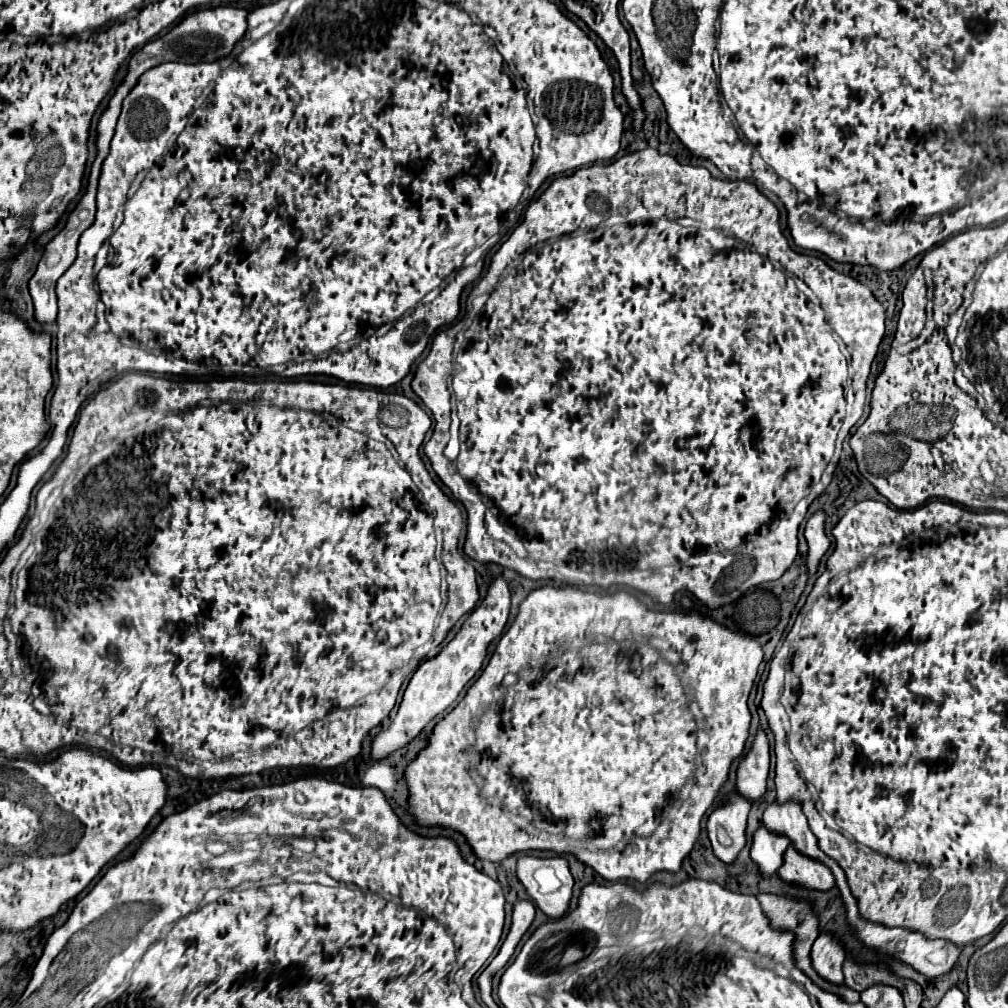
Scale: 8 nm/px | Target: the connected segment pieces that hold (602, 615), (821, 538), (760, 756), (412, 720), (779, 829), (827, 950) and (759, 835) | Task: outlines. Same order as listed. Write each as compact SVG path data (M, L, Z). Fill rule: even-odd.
M559 586L559 587L541 587L541 589L535 589L535 591L531 591L531 593L529 593L529 597L527 597L527 599L525 599L525 601L523 601L523 603L521 603L521 607L519 607L519 613L517 613L517 619L515 619L515 623L513 623L513 625L511 625L511 629L509 629L509 631L507 631L507 633L505 633L505 635L503 635L503 637L501 637L501 639L499 639L499 643L497 643L497 649L495 649L495 653L493 653L493 657L491 657L491 659L489 659L489 663L487 663L487 667L485 667L485 669L483 669L483 673L481 673L481 677L479 677L479 679L477 679L477 681L475 681L475 683L473 683L473 685L471 685L471 687L469 687L469 691L467 691L467 695L465 695L465 697L463 697L463 701L461 701L461 703L459 703L459 705L457 705L457 707L455 707L455 709L453 709L453 711L451 711L451 713L447 713L447 715L445 715L445 717L443 717L443 719L441 719L441 721L439 721L439 723L437 723L437 725L435 725L435 729L433 729L433 735L431 735L431 737L429 737L429 745L427 745L427 749L423 749L423 751L421 751L421 753L419 753L419 755L417 755L417 757L415 757L415 761L411 761L411 763L409 763L409 767L407 767L407 769L405 769L405 779L407 779L407 787L409 787L409 793L411 793L411 795L409 795L409 803L411 803L411 813L413 813L413 815L415 815L415 819L417 819L417 823L419 823L419 825L427 825L427 827L451 827L451 829L455 829L455 831L461 831L461 833L463 833L463 835L465 835L465 837L467 837L467 841L469 841L469 845L471 845L471 847L473 847L473 851L475 851L475 855L477 855L477 857L479 857L479 859L489 859L489 861L501 861L501 859L505 859L505 857L507 857L507 855L511 855L511 853L515 853L515 851L527 851L527 849L553 849L553 851L559 851L559 853L573 853L573 855L575 855L575 857L577 857L577 859L579 859L579 861L583 861L583 863L587 863L587 865L591 865L591 867L593 867L593 869L595 869L595 871L597 871L597 873L599 873L599 875L601 875L601 877L605 877L605 879L609 879L609 881L619 881L619 879L635 879L635 881L647 881L647 879L649 879L649 877L651 877L651 875L653 875L653 873L655 873L655 871L657 871L657 869L667 869L667 871L677 871L677 869L679 869L679 865L681 865L681 861L683 861L683 859L685 859L685 855L687 855L687 853L689 853L689 851L691 851L691 849L693 849L693 845L695 845L695 841L697 841L697 837L699 837L699 829L701 829L701 827L699 827L699 821L701 821L701 817L703 817L703 815L705 815L705 811L707 811L707 809L709 809L709 807L711 807L711 803L713 803L713 801L715 801L715 797L717 797L717 793L719 793L719 787L721 787L721 785L723 785L723 783L725 783L725 779L727 779L727 773L729 773L729 767L731 767L731 761L733 761L733 759L737 759L737 757L739 757L739 755L741 755L741 753L743 753L743 749L745 749L745 741L747 741L747 737L749 737L749 723L751 723L751 711L749 711L749 705L747 705L747 699L749 699L749 693L751 693L751 689L753 689L753 681L755 681L755 677L757 677L757 667L759 667L759 663L761 663L761 659L763 659L763 649L761 649L761 645L759 645L759 643L757 643L757 641L755 641L755 639L751 639L751 637L743 637L743 635L735 635L735 633L731 633L731 631L729 631L729 629L725 629L725 627L723 627L723 625L719 625L719 623L715 623L715 621L711 621L711 619L705 619L705 617L701 617L701 615L699 615L699 613L697 613L697 611L693 611L693 603L691 603L691 601L689 601L689 599L683 599L683 601L681 601L681 603L679 603L679 609L677 609L677 611L649 611L649 609L647 609L647 607L645 607L645 605L641 605L641 603L639 603L639 601L637 601L637 599L635 599L635 597L633 597L633 595L631 595L631 593L627 593L627 591L611 591L611 593L605 593L605 595L603 595L603 593L588 593L588 592L583 592L583 590L580 590L580 589L578 589L578 588L575 588L575 587L572 587L572 586L563 586L563 587L562 587L562 586ZM655 639L661 639L661 641L667 641L667 643L669 643L669 647L670 647L670 648L669 648L669 649L673 649L673 651L675 651L675 653L679 653L679 657L681 657L681 663L683 663L683 667L685 667L685 669L683 669L683 677L687 677L687 685L689 685L689 687L691 687L691 689L693 689L693 691L691 691L691 697L693 697L693 701L695 701L695 703L697 703L697 705L699 705L699 709L701 709L701 713L703 713L703 719L705 719L705 723L707 723L707 725L705 725L705 727L707 727L707 729L705 729L705 731L707 731L707 735L709 735L709 743L707 743L707 757L705 757L705 759L703 759L703 763L701 763L701 765L699 765L699 767L697 767L697 769L695 769L695 765L693 765L693 761L695 761L695 757L697 757L697 747L695 747L695 731L697 731L697 725L695 725L695 721L693 721L693 715L691 715L691 713L689 713L689 709L687 709L687 695L685 695L685 693L683 693L683 685L681 685L681 679L679 679L679 675L677 675L677 673L675 673L675 671L673 671L673 667L671 667L671 665L667 665L667 663L663 663L663 661L661 661L661 659L659 659L659 653L660 653L660 650L658 650L658 651L655 651L655 649L651 649L651 647L652 647L652 648L655 648L655 647L653 647L653 646L652 646L652 643L653 643L653 641L655 641ZM575 642L583 642L583 643L584 643L584 647L583 647L583 648L582 648L582 650L580 650L580 651L579 651L579 650L578 650L578 649L577 649L577 648L575 648L575 647L574 647L574 644L573 644L573 643L575 643ZM467 749L469 749L469 751L471 751L471 749L476 749L476 751L477 751L477 756L479 756L479 761L477 761L477 771L479 771L479 775L475 775L475 767L471 767L471 763L469 763L469 761L467 761ZM691 775L693 775L693 787L691 787L691 793L689 793L689 799L685 799L685 800L684 800L684 801L683 801L683 802L681 802L681 803L680 803L680 804L669 804L669 805L668 805L668 806L667 806L667 810L668 810L668 812L669 812L669 813L665 813L665 814L664 814L664 815L663 815L663 816L661 816L661 819L660 819L660 820L659 820L659 825L658 825L658 827L657 827L657 829L655 829L655 811L659 811L659 809L663 809L663 803L665 803L665 801L667 801L667 799L669 799L669 795L673 795L673 793L675 793L675 791L677 791L677 789L679 789L679 787L681 787L681 785L685 785L685 783L687 783L687 781L689 781L689 779L691 779ZM649 835L651 835L651 839L635 839L635 843L633 843L633 845L631 845L631 847L627 847L627 845L625 845L625 843L627 843L627 841L629 841L629 839L633 839L633 837L649 837ZM619 843L623 843L623 845L625 845L625 847L623 847L623 849L621 849L621 851L619 851L619 849L615 849L615 851L611 851L611 849L613 849L613 847L615 847L615 845L619 845Z
M815 513L805 525L805 539L807 539L807 545L809 545L809 551L807 551L807 575L817 573L819 561L821 561L821 557L825 555L825 551L831 545L827 535L825 535L823 521L825 521L825 515Z
M759 727L749 753L739 761L737 767L737 789L747 799L759 799L767 791L769 773L769 739Z
M497 577L493 581L493 585L489 587L487 597L483 599L483 603L471 613L471 617L463 623L461 631L457 633L457 637L443 647L443 651L439 655L435 655L433 659L427 659L419 665L419 669L413 673L403 701L399 705L397 717L393 719L391 727L381 731L375 739L373 739L373 747L371 747L371 757L373 759L383 759L389 753L393 753L395 749L407 745L413 737L419 735L419 731L439 713L443 713L463 691L463 687L481 671L483 661L489 655L489 645L501 637L507 617L509 617L509 589L505 579Z
M773 801L771 805L767 805L765 813L763 813L763 823L767 825L767 829L775 831L775 833L785 833L797 851L801 851L803 855L809 855L821 863L825 863L827 855L823 855L823 851L819 851L817 839L813 835L813 831L809 829L807 817L803 815L803 807L799 801Z
M821 933L813 945L811 959L815 971L831 983L843 983L843 961L845 961L845 945L837 939L835 933Z
M763 823L753 833L753 847L751 847L751 859L757 863L763 877L771 877L777 873L777 869L783 863L783 851L787 849L789 839L785 835L771 835L763 827Z

